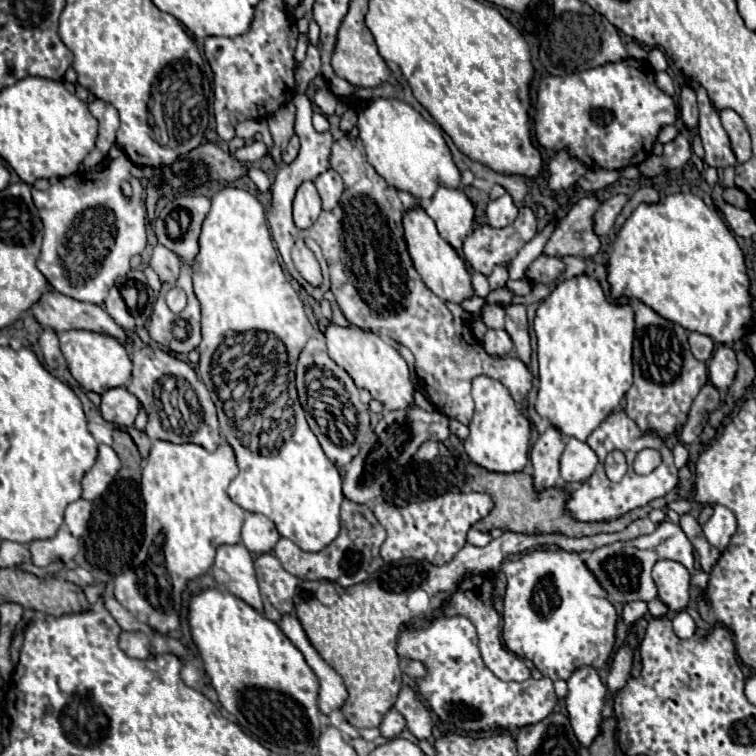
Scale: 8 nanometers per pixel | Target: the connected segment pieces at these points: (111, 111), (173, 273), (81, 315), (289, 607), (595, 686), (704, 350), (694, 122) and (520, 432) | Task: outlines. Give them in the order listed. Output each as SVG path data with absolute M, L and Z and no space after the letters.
M94 100L88 104L92 116L98 120L98 138L96 138L96 146L90 154L84 158L84 166L86 168L95 168L100 160L104 160L108 156L110 146L116 140L116 130L118 130L118 112L112 104L106 104L102 100Z
M156 244L156 246L154 246L154 254L152 254L152 258L150 258L150 266L152 266L154 272L160 276L162 282L174 282L174 280L178 278L182 260L180 260L172 250L168 250L166 246Z
M48 290L42 294L42 298L32 306L32 316L44 328L52 328L56 332L82 328L82 330L92 330L92 332L114 336L126 344L124 330L116 326L112 318L108 318L104 308L96 304L78 302L54 290Z
M270 552L260 554L254 560L254 570L264 602L264 616L274 620L276 624L284 614L294 614L294 592L298 586L298 578L288 574L278 558Z
M580 666L568 678L566 708L574 734L584 746L590 746L600 730L606 698L608 690L594 666Z
M690 332L688 334L688 344L690 344L690 350L692 350L694 358L698 358L702 362L710 360L712 350L714 350L714 342L712 342L710 336L704 336L704 334L698 334L698 332Z
M690 86L682 88L680 94L680 116L684 122L684 128L694 132L698 126L698 106L696 106L696 92Z
M478 376L472 380L472 398L476 404L474 418L470 422L470 436L464 440L464 448L468 458L486 470L492 472L520 472L528 462L528 446L530 446L530 422L516 408L506 386L488 376Z

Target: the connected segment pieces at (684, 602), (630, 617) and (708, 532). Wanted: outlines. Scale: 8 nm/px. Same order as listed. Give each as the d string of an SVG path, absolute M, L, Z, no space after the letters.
M660 560L652 570L652 578L656 578L658 598L672 612L680 612L688 606L690 596L690 574L680 562Z
M628 602L622 610L622 620L624 624L628 624L628 632L632 632L634 622L638 622L642 616L646 616L648 612L648 604L646 602Z
M714 506L712 518L702 526L704 536L720 552L728 548L732 534L736 532L736 516L726 506Z

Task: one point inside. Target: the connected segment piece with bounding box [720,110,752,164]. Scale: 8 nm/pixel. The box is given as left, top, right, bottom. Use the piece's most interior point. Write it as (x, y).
(732, 123)

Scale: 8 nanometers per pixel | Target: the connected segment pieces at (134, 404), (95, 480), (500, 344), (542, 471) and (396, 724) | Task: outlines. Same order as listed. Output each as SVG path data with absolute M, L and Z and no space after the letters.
M110 388L108 392L102 394L100 412L102 412L104 420L108 420L108 422L128 428L134 424L138 410L140 410L138 398L134 394L130 394L126 388Z
M100 444L98 452L100 454L98 454L96 464L82 478L82 498L90 500L90 502L104 494L104 490L114 480L118 468L120 468L120 460L110 446Z
M488 330L482 340L482 346L492 356L504 356L512 350L512 340L506 330Z
M548 428L546 434L542 434L530 452L530 460L534 466L534 490L542 492L550 486L556 486L560 472L558 472L558 462L560 462L560 454L564 450L564 442L562 442L562 434L556 428Z
M392 708L390 712L386 712L384 714L384 718L382 718L382 724L380 724L380 734L384 736L384 738L396 738L396 736L400 736L400 732L406 728L406 722L404 722L404 718Z

